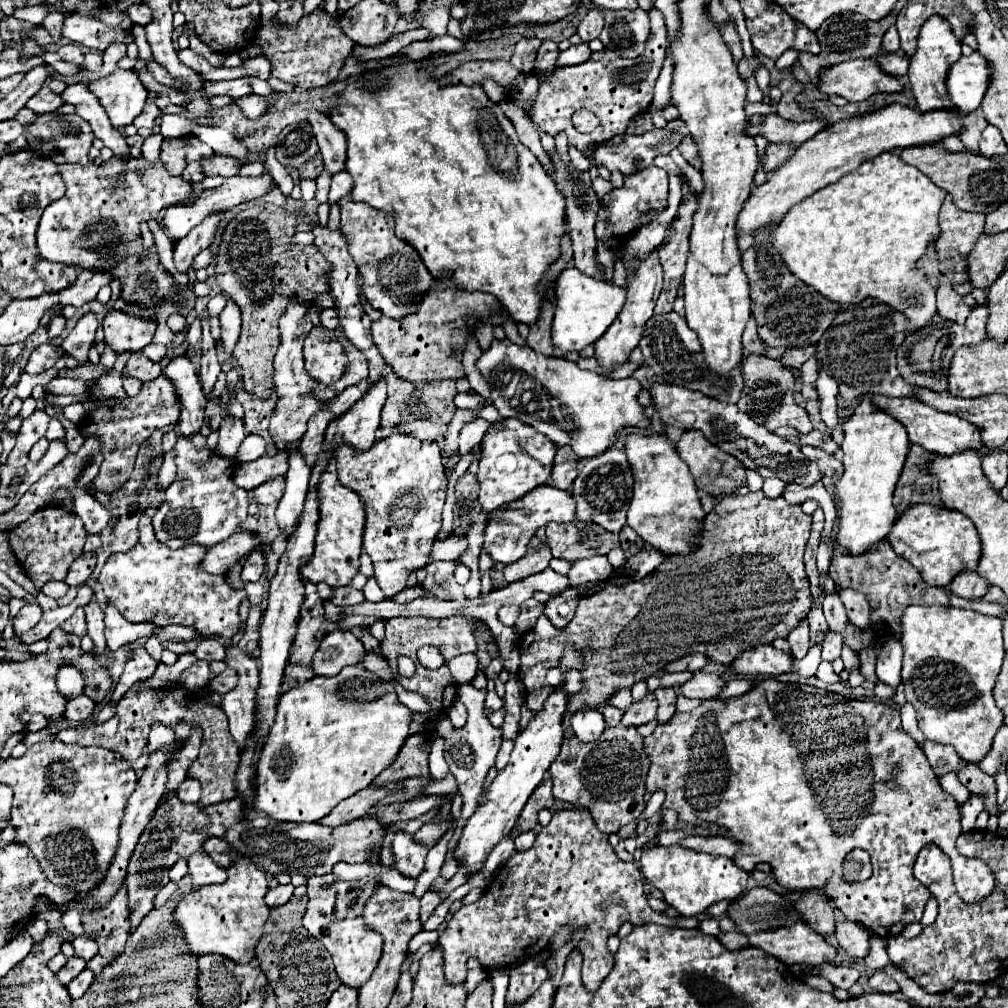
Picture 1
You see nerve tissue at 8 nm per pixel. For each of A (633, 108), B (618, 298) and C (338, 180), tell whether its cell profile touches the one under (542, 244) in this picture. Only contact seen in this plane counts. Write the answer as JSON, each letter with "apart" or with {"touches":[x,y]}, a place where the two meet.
{"A":"apart","B":{"touches":[554,291]},"C":{"touches":[351,177]}}

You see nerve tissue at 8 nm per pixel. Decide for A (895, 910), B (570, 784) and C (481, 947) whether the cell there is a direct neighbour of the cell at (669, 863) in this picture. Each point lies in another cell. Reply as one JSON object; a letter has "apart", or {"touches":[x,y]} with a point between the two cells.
{"A":{"touches":[738,867]},"B":"apart","C":{"touches":[641,871]}}

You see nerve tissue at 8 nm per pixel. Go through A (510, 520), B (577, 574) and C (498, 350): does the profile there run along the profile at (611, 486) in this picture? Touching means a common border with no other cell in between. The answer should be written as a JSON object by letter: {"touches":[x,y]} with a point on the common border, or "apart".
{"A":{"touches":[575,503]},"B":"apart","C":{"touches":[605,450]}}

